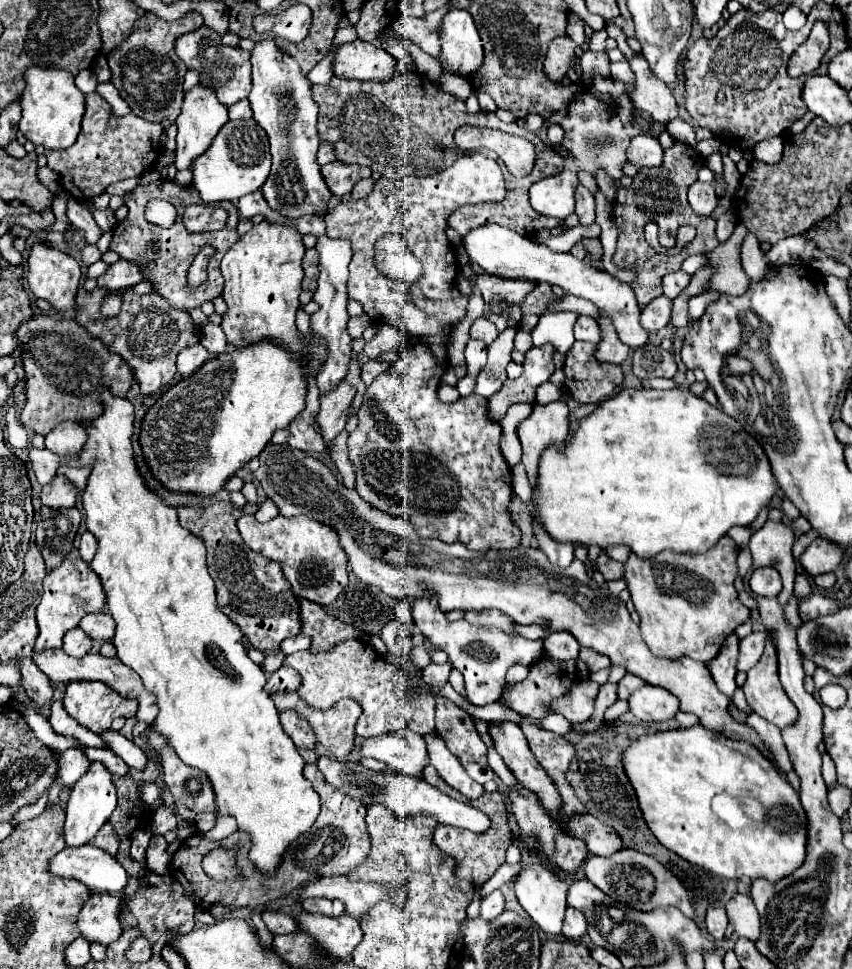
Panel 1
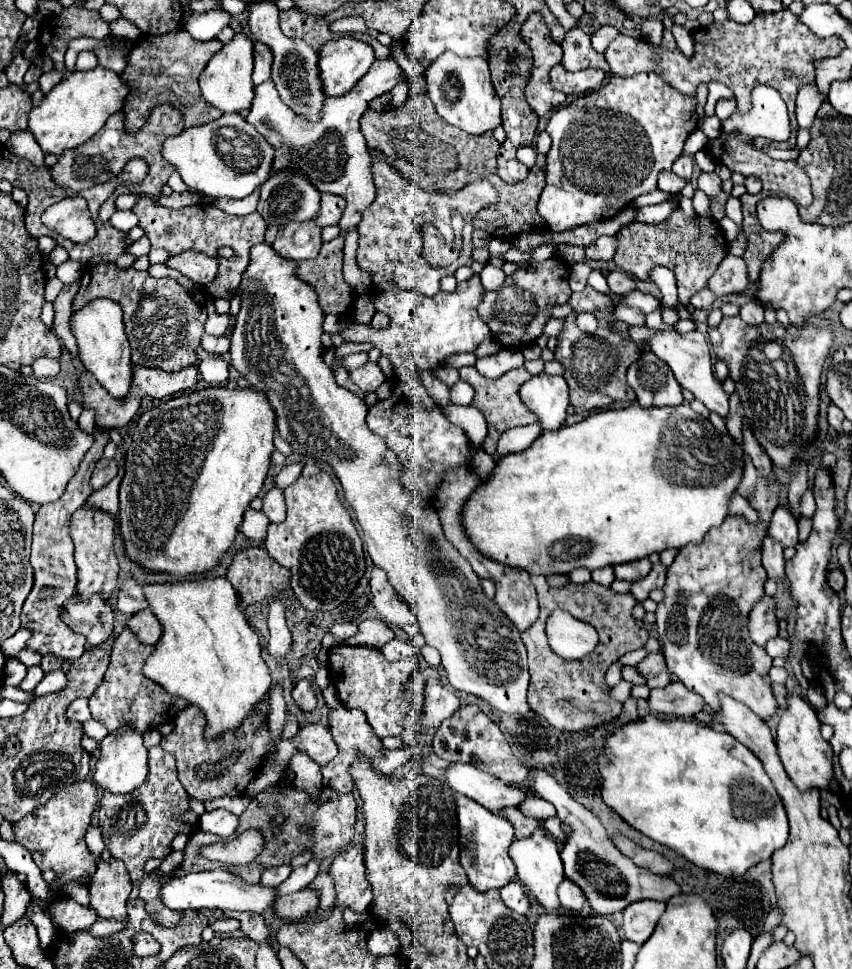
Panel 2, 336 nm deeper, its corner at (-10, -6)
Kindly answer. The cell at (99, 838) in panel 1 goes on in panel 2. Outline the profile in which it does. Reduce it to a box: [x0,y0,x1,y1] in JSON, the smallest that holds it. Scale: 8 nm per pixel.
[98,746,198,880]

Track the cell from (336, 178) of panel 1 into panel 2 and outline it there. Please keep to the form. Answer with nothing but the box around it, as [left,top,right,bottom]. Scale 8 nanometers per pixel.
[316,194,346,228]

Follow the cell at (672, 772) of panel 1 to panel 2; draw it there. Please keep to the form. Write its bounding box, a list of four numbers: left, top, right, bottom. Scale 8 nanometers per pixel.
[598,716,788,876]

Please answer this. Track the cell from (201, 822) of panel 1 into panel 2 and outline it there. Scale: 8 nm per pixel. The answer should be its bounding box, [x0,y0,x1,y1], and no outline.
[198,810,238,838]

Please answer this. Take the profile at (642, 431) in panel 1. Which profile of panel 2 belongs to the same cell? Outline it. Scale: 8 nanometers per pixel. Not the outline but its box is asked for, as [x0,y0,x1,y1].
[464,402,744,574]

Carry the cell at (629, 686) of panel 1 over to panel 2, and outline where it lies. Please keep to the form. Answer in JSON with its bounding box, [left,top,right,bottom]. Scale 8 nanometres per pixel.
[636,652,670,688]

